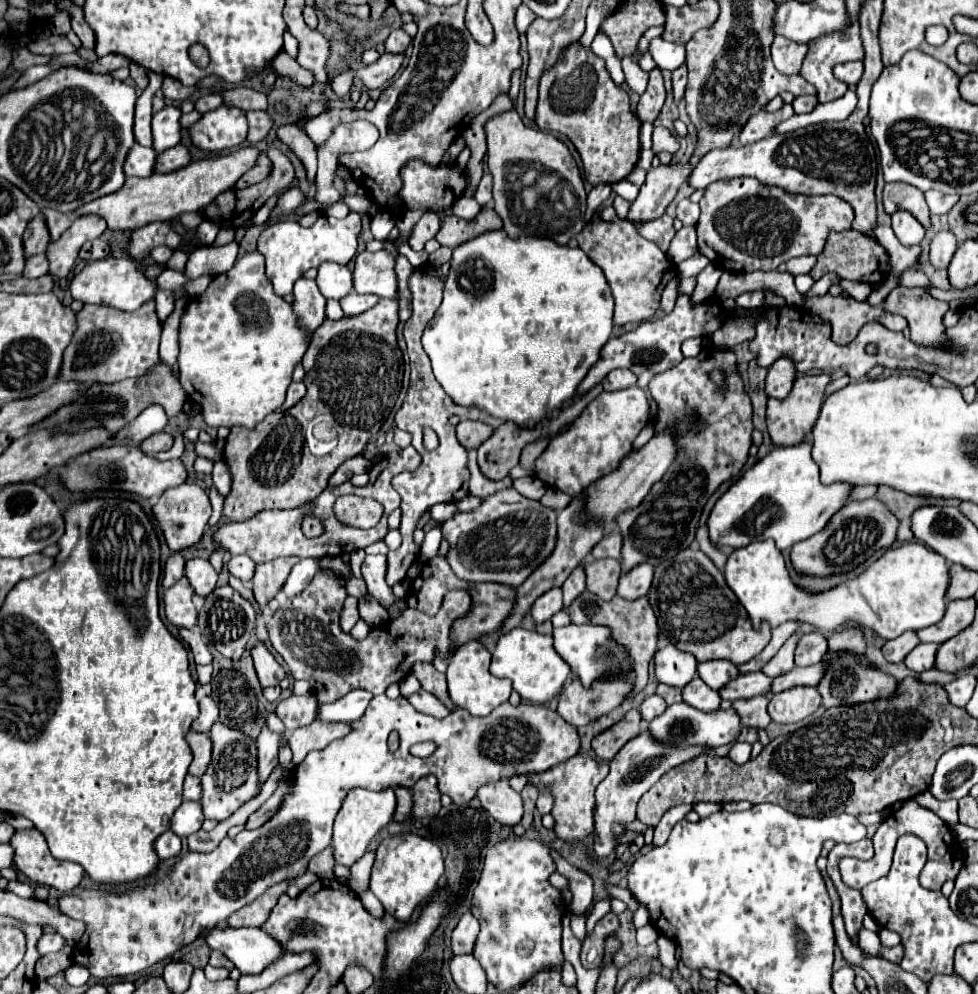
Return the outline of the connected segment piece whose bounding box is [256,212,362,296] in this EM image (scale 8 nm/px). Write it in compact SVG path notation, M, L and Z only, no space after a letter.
M350 212L346 218L336 220L330 216L320 216L314 226L302 228L298 222L292 220L280 220L270 224L262 230L256 242L256 250L266 260L266 276L270 278L274 290L278 296L286 296L292 292L294 282L308 270L320 266L320 262L332 260L338 264L348 264L350 258L356 254L358 246L358 234L360 234L362 222L360 214Z

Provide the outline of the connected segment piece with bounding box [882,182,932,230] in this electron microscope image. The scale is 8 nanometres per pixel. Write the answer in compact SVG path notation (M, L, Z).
M890 182L884 186L884 210L888 214L894 214L898 210L906 210L910 212L926 230L932 228L930 222L930 210L928 204L924 200L924 194L904 182Z

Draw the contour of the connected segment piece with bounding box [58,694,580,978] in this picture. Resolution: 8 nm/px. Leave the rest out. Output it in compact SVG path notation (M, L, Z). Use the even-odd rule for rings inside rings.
M374 696L364 718L358 722L352 722L352 732L332 744L328 744L322 750L314 750L296 766L296 772L292 772L294 788L282 798L282 804L278 812L260 828L256 830L242 830L234 838L224 838L216 850L210 854L196 854L188 852L182 860L176 862L174 870L166 880L158 880L156 884L136 888L136 890L78 890L70 894L62 894L58 898L58 908L62 914L82 920L86 924L84 938L74 946L72 958L78 964L84 964L90 968L90 972L98 978L108 976L128 976L138 974L140 970L146 970L148 966L172 956L180 946L190 944L200 930L208 926L222 924L230 914L240 910L242 906L254 902L258 896L262 896L270 886L288 882L298 878L306 872L308 862L312 856L322 852L326 846L330 846L332 840L332 822L346 798L346 792L350 788L366 788L366 790L384 790L384 788L396 788L398 784L412 788L414 782L426 774L434 774L438 778L438 788L442 794L448 794L452 802L464 804L476 796L476 790L492 780L510 778L514 774L528 774L528 772L544 772L560 762L564 758L570 758L578 752L580 738L574 726L570 726L558 712L546 708L546 706L532 706L532 704L520 704L510 706L508 702L500 704L494 712L488 716L472 716L468 710L454 710L446 718L436 720L432 716L426 716L422 712L416 712L414 706L406 698L390 700L388 696ZM396 730L400 734L400 748L396 752L390 752L386 742L390 732ZM416 742L434 742L436 752L428 758L416 758L410 754L410 746Z

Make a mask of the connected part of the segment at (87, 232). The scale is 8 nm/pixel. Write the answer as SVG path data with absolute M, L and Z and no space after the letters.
M80 216L72 226L58 238L52 240L46 248L46 258L50 264L48 274L56 276L60 284L66 282L66 276L72 272L78 252L84 242L98 238L106 230L106 222L98 216Z

